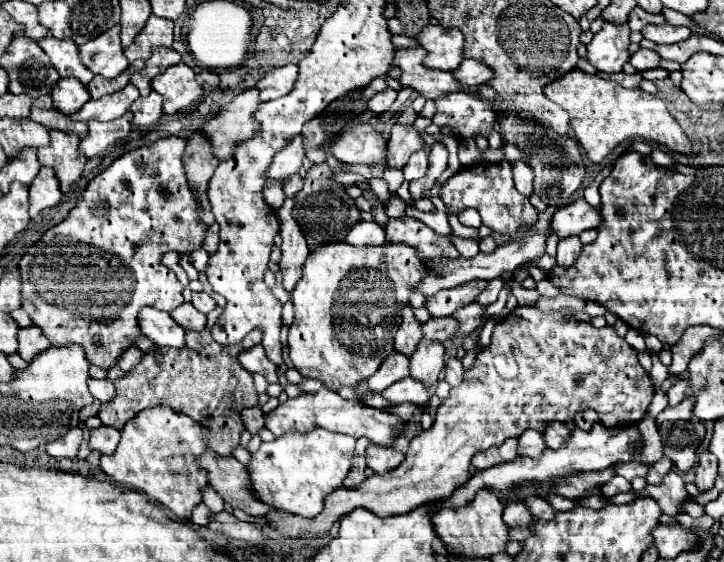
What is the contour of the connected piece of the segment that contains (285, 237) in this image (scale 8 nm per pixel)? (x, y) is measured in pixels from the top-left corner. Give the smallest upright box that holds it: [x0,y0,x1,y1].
[276,198,310,292]

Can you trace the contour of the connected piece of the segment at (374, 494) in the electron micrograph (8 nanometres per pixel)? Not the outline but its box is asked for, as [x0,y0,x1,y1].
[266,306,654,538]

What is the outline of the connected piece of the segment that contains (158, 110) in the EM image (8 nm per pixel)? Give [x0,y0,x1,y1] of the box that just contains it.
[130,92,162,128]

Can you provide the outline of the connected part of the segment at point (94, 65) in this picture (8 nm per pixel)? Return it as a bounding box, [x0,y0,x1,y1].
[80,24,130,78]

